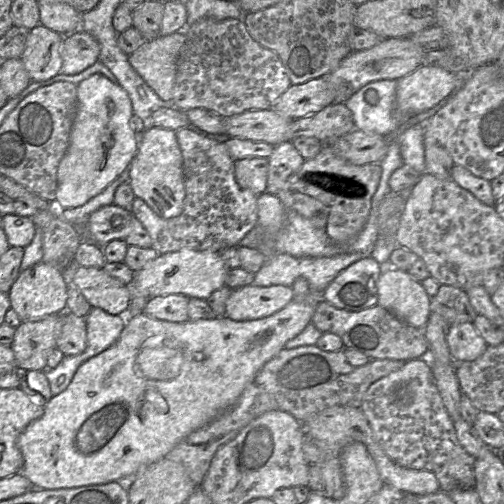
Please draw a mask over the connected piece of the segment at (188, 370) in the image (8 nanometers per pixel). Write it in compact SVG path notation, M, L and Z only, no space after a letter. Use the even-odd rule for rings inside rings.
M310 292L303 300L293 300L268 317L247 321L234 321L225 315L183 323L158 320L146 313L127 316L126 326L116 342L84 362L67 389L53 396L45 404L42 417L19 435L17 445L24 459L21 473L35 488L46 490L132 479L144 466L165 458L188 435L232 407L245 387L254 383L256 374L264 364L311 322L316 306L322 299L323 292ZM153 336L164 336L166 344L182 349L181 370L172 379L149 380L137 377L133 372L142 343Z

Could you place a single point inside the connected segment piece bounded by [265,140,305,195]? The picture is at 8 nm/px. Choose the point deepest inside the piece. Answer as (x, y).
(285, 160)

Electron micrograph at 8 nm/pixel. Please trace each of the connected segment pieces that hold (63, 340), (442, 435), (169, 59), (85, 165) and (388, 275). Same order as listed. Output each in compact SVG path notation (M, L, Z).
M68 311L63 312L63 326L57 339L56 348L65 356L81 354L87 347L86 317Z
M426 357L409 360L403 366L372 383L360 406L373 435L399 466L436 471L453 458L461 458L473 468L475 457L460 445L453 420L448 414Z
M184 31L159 35L129 55L131 66L162 100L173 98L177 61L184 43Z
M94 74L77 85L77 107L69 144L57 170L57 208L84 205L129 168L138 150L140 134L130 126L133 114L127 92L105 76Z
M393 267L385 268L378 280L378 304L408 324L424 328L431 313L431 297L420 281Z

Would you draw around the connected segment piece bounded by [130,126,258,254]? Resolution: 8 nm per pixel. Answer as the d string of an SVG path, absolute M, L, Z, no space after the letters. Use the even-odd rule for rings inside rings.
M191 126L175 132L183 157L185 199L182 212L173 218L161 218L138 197L134 198L130 211L148 231L152 239L151 247L159 254L183 248L221 252L236 246L257 224L258 196L237 183L235 160L224 142L211 139Z

